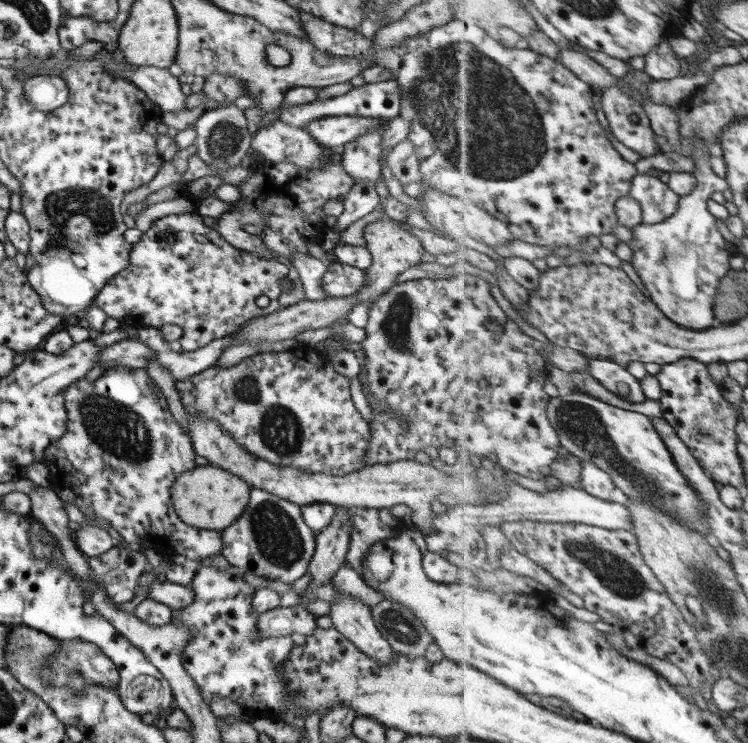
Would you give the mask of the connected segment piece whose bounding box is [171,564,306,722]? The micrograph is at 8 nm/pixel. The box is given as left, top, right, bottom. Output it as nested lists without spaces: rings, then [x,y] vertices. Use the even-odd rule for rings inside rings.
[[[199,564],[196,575],[189,584],[194,590],[192,603],[182,609],[172,609],[172,624],[188,626],[194,637],[186,643],[185,654],[180,659],[188,676],[196,682],[201,698],[205,704],[210,704],[213,698],[228,698],[236,702],[238,706],[251,713],[258,719],[286,718],[291,721],[302,722],[306,717],[306,711],[298,705],[300,690],[291,688],[290,681],[282,677],[282,664],[288,662],[290,652],[294,646],[292,637],[264,637],[258,631],[259,612],[252,607],[252,600],[257,591],[252,585],[244,580],[242,569],[238,567],[230,569],[218,569]]]

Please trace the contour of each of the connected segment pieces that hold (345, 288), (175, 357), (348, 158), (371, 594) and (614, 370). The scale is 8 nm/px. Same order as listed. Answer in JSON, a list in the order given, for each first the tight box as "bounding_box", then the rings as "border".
[{"bounding_box":[322,261,366,298],"border":[[[337,261],[328,263],[322,276],[322,289],[328,298],[358,294],[366,286],[366,271]]]},{"bounding_box":[138,327,236,380],"border":[[[150,327],[138,329],[138,338],[148,344],[148,348],[154,350],[156,360],[166,370],[172,372],[174,380],[186,380],[194,374],[200,374],[207,368],[214,366],[220,358],[223,349],[232,345],[236,332],[226,334],[222,338],[212,340],[202,348],[195,351],[184,351],[180,353],[172,351],[169,343],[164,339],[160,329],[151,329]]]},{"bounding_box":[341,131,384,186],"border":[[[366,131],[358,139],[346,143],[341,148],[341,163],[344,170],[358,181],[372,181],[374,186],[384,179],[382,175],[380,134]]]},{"bounding_box":[332,561,386,607],"border":[[[347,561],[343,563],[342,568],[332,577],[332,584],[338,592],[356,596],[356,598],[370,607],[386,599],[381,592],[368,586],[362,576]]]},{"bounding_box":[589,359,649,403],"border":[[[590,359],[589,373],[598,378],[606,388],[630,402],[645,403],[649,400],[642,390],[640,378],[634,376],[628,367],[612,359]]]}]

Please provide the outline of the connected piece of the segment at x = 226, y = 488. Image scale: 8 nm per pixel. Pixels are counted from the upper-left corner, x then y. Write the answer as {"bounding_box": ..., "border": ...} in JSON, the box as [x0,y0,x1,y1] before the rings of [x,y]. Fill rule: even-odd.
{"bounding_box":[171,464,251,531],"border":[[[210,464],[196,466],[177,476],[171,487],[172,505],[184,523],[201,529],[223,531],[246,510],[251,490],[244,480],[229,474],[223,468],[212,467]]]}

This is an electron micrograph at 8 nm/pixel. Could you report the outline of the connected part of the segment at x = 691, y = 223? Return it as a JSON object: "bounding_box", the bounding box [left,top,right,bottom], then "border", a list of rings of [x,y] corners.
{"bounding_box":[628,134,732,331],"border":[[[697,134],[689,141],[693,140],[696,142],[696,150],[693,151],[692,158],[696,164],[694,174],[698,176],[698,187],[687,197],[681,197],[680,210],[671,219],[666,219],[665,222],[660,224],[643,223],[634,227],[634,239],[628,243],[634,250],[634,262],[632,264],[651,293],[651,298],[659,304],[659,307],[667,313],[668,317],[671,317],[678,324],[689,329],[703,331],[719,323],[715,309],[716,300],[720,294],[720,286],[723,284],[722,278],[732,268],[730,266],[732,252],[728,248],[728,242],[726,242],[722,230],[718,230],[716,220],[719,219],[709,208],[709,203],[710,198],[716,192],[723,192],[732,188],[732,186],[726,177],[722,178],[712,170],[712,162],[710,162],[710,156],[708,156],[708,150],[706,150],[706,140]]]}

